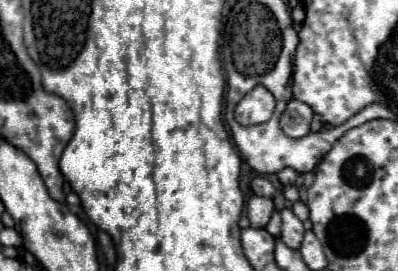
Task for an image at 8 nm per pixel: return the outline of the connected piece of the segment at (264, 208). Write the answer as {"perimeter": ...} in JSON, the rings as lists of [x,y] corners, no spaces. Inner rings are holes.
{"perimeter":[[[251,197],[247,205],[247,217],[251,221],[251,227],[265,227],[271,219],[273,213],[273,201],[271,199],[261,199],[261,197]]]}

